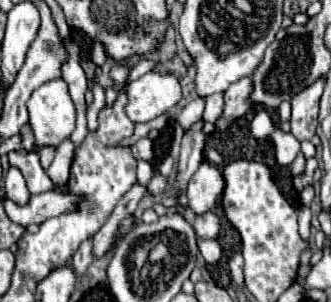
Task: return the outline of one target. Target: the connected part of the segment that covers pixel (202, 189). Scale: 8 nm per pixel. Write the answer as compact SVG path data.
M202 161L188 185L190 209L196 215L212 211L218 197L222 195L222 189L224 189L224 179L220 169L216 165L210 165L208 161Z

